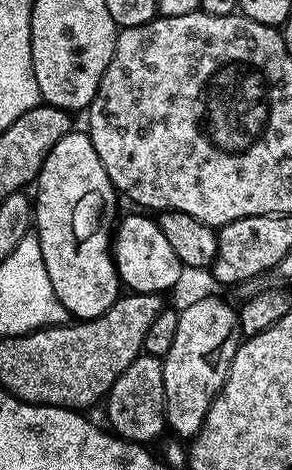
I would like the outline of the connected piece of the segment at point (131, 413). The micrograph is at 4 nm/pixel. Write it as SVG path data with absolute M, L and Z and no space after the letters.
M141 353L117 377L117 381L111 386L111 390L105 396L107 403L107 419L110 430L121 439L127 439L131 443L151 445L151 442L165 431L167 421L167 402L165 401L165 373L163 361L158 355Z

